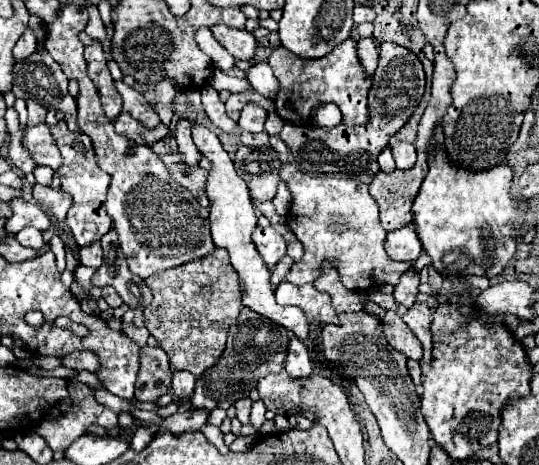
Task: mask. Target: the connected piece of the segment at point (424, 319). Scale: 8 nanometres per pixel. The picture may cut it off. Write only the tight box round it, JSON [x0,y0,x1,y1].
[404,304,434,368]

